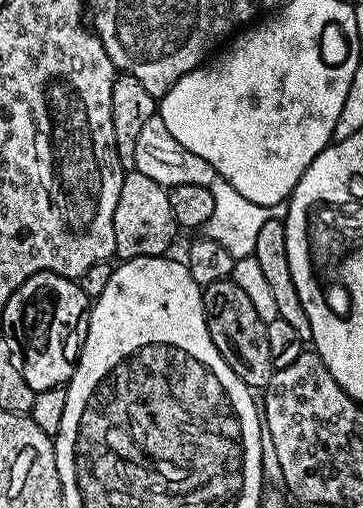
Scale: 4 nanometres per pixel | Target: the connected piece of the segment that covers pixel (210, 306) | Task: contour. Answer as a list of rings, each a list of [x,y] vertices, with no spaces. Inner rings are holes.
[[[230,278],[217,280],[217,284],[202,287],[202,291],[205,324],[213,344],[217,344],[217,352],[221,352],[225,364],[229,364],[229,368],[241,376],[246,386],[266,388],[276,372],[273,359],[269,356],[267,323],[261,320],[261,316],[257,316],[245,291],[237,288],[237,284]]]

